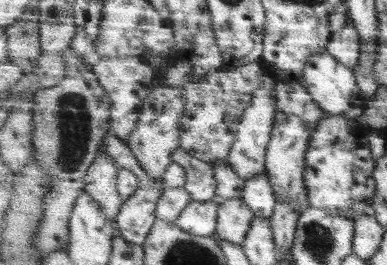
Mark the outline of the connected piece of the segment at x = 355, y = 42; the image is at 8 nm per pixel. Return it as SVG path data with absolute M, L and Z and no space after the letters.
M348 16L348 24L342 31L332 34L328 52L339 59L340 62L355 69L361 62L363 53L363 36L360 35L360 28L356 27L354 19Z

